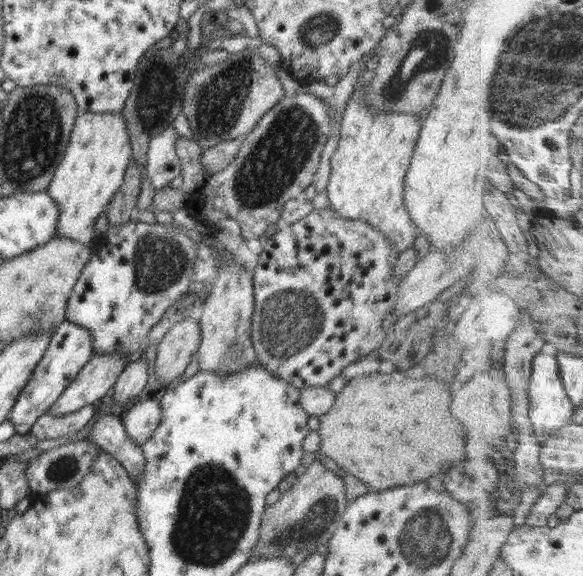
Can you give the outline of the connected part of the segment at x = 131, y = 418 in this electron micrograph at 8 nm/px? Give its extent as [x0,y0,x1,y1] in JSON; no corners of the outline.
[122,396,162,446]

